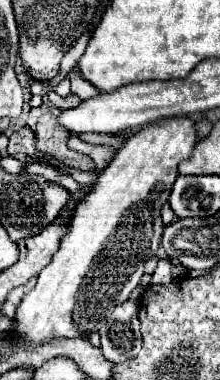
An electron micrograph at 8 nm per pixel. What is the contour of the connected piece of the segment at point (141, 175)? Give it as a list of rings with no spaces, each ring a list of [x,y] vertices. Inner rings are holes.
[[[186,117],[162,119],[126,141],[126,145],[112,159],[112,163],[100,173],[90,193],[78,201],[70,217],[68,231],[62,237],[62,243],[54,253],[50,265],[38,275],[38,285],[22,299],[16,315],[16,331],[22,343],[38,345],[54,337],[90,337],[106,321],[106,311],[112,313],[116,305],[124,303],[130,297],[132,289],[140,283],[146,259],[152,257],[160,245],[164,229],[160,209],[168,201],[172,185],[178,177],[178,163],[190,157],[194,145],[196,129],[194,123]]]

